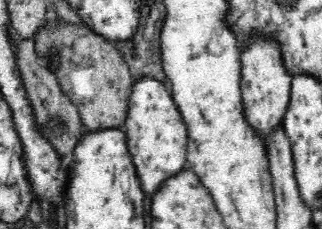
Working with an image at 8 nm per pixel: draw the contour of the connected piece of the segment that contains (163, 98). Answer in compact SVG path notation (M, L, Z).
M143 76L134 82L128 98L126 121L121 128L127 135L133 164L146 194L155 192L163 178L178 173L186 166L189 131L166 80Z

